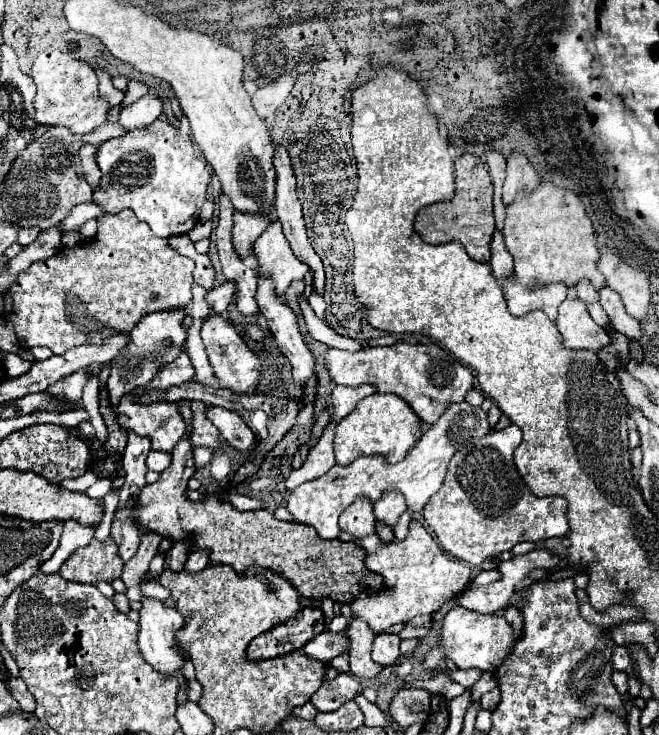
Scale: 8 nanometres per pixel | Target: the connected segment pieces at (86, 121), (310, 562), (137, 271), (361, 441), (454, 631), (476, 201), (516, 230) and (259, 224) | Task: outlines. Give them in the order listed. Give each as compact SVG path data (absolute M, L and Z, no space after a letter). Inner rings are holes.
M47 49L39 53L39 59L31 71L31 79L37 85L33 119L39 125L59 125L71 129L73 133L89 133L105 123L109 105L99 97L97 75L87 63L77 61L57 49Z
M187 439L179 441L175 445L173 455L171 455L171 465L161 473L159 481L153 485L145 485L139 491L139 501L135 501L135 523L143 529L155 529L163 539L173 541L191 541L191 553L199 549L207 549L211 557L211 565L231 565L241 577L247 573L249 567L257 565L263 569L271 569L285 577L301 597L311 599L311 601L321 601L321 599L331 599L339 603L353 603L359 595L371 595L379 593L383 589L383 579L371 573L365 567L365 549L357 547L353 543L345 543L341 539L321 539L319 533L303 523L293 523L293 521L277 521L273 513L267 509L257 509L257 511L239 511L235 509L229 501L221 499L219 495L211 493L203 501L191 501L187 497L187 479L195 473L193 467L193 455L191 455L191 445Z
M123 209L115 215L107 213L99 217L99 231L95 239L75 247L63 247L55 257L47 261L35 261L29 269L17 275L15 283L3 293L3 319L15 327L15 335L23 349L41 345L49 347L55 355L63 355L67 349L77 345L99 345L99 341L105 341L115 333L129 333L147 313L187 309L191 305L193 269L195 263L189 257L183 257L171 249L167 239L153 235L151 227L139 221L131 209ZM135 251L147 251L147 259L131 259L129 255L135 255Z
M391 393L369 395L361 399L355 411L351 411L337 425L335 443L333 443L337 465L351 465L357 457L363 457L363 455L383 455L387 463L399 463L407 455L411 445L417 443L421 433L423 433L423 427L419 417L411 411L411 407L403 399Z
M455 605L443 619L443 629L439 641L427 651L427 655L421 661L421 667L425 673L433 675L439 671L447 661L453 661L459 669L478 668L483 672L495 672L499 665L507 659L515 645L513 637L513 625L501 617L501 615L481 615L469 609L463 609L461 605Z
M461 155L455 159L455 195L449 201L423 207L415 219L415 231L425 243L449 243L459 241L467 255L479 263L491 259L491 237L495 233L493 219L493 183L483 159L473 155Z
M539 183L533 193L521 193L507 207L503 239L515 261L515 277L527 289L551 283L575 287L583 279L591 281L597 291L605 287L605 279L597 269L599 249L591 219L579 197L569 189L555 187L553 183Z
M235 213L233 215L233 247L239 255L239 259L247 259L253 253L253 243L255 239L267 229L267 217L263 215L243 215Z

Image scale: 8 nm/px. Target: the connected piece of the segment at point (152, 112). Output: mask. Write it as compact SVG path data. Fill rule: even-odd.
M153 93L141 97L139 101L135 101L129 107L123 107L119 113L119 125L125 131L131 131L135 127L145 127L151 125L157 117L161 117L163 113L163 103L159 97L155 97Z

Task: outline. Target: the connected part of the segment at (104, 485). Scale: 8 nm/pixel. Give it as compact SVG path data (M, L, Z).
M99 479L95 485L91 485L85 493L89 497L105 497L107 493L111 490L112 482L109 479Z

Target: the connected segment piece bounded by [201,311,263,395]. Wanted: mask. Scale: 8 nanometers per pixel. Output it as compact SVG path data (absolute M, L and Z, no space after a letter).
M211 311L209 321L205 321L203 327L201 327L201 337L203 337L205 349L207 349L207 355L209 355L209 363L213 367L213 373L217 377L219 387L229 389L229 391L239 393L239 395L245 395L259 385L259 379L263 375L263 365L261 365L259 355L253 353L245 345L239 331L223 315L217 315L217 313Z

